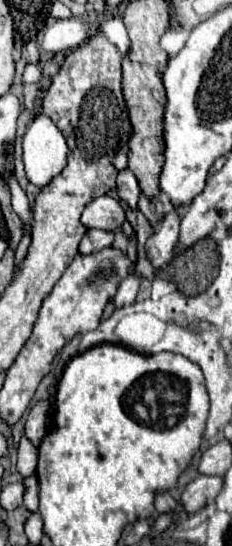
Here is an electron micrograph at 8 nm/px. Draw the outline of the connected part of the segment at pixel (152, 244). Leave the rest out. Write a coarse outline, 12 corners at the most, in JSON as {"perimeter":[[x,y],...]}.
{"perimeter":[[166,214],[146,240],[146,256],[156,270],[174,258],[180,216]]}

